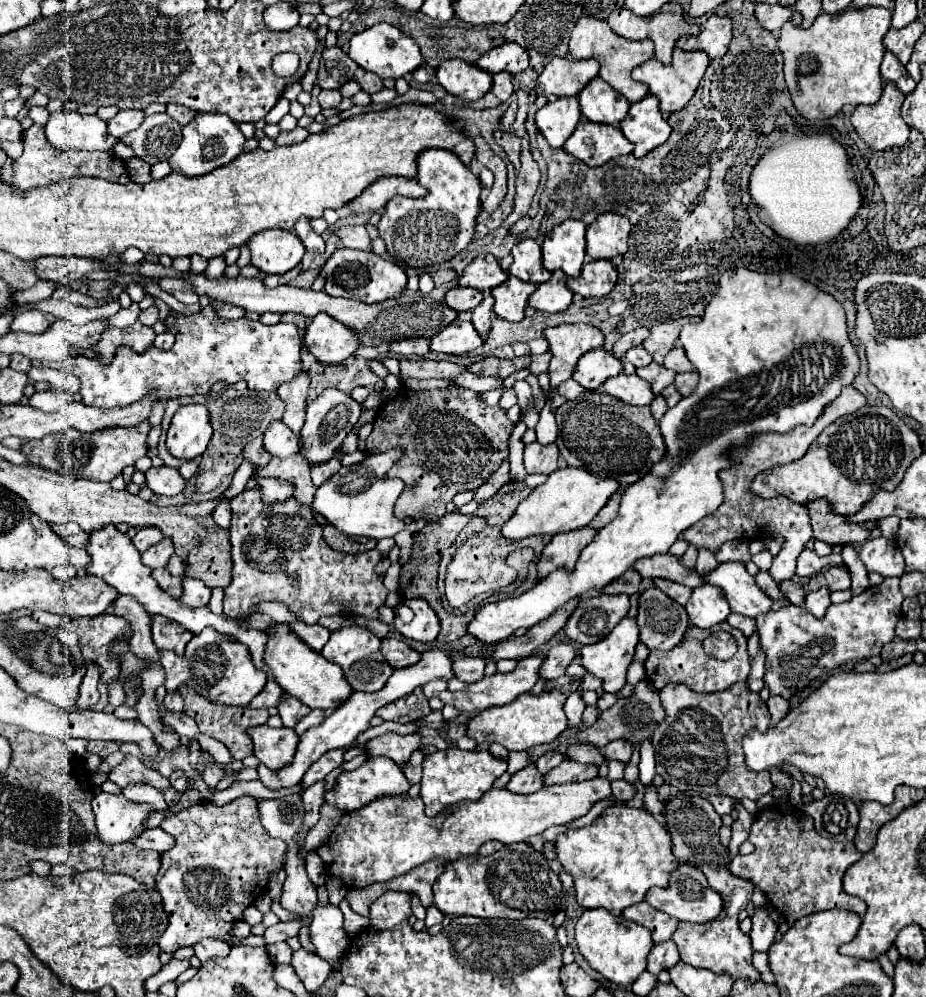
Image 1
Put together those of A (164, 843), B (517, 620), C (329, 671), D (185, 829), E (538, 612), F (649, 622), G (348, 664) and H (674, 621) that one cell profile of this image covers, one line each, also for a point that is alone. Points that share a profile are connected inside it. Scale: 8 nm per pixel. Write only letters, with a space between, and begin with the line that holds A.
A
B E
C
D
F H
G

